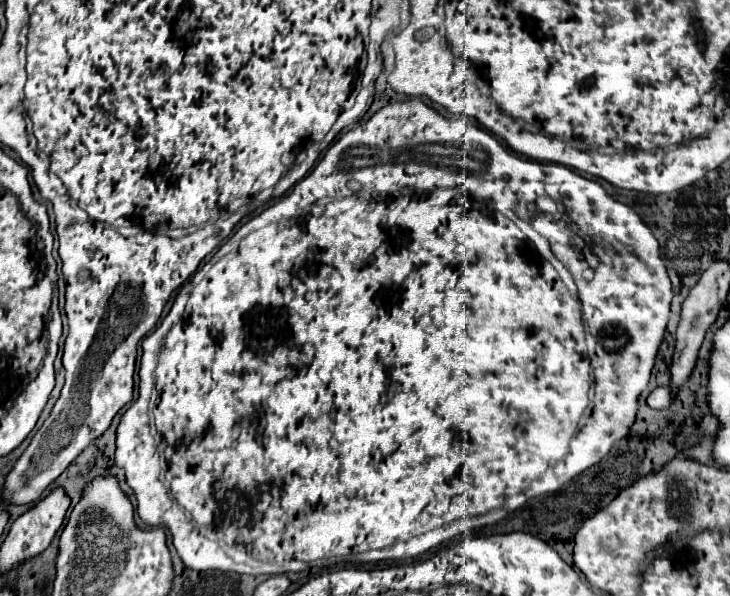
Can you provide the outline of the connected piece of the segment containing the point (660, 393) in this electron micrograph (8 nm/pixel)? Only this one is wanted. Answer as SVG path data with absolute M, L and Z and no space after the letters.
M660 386L660 388L652 390L650 396L646 398L646 404L648 404L650 408L658 408L658 410L668 408L670 402L672 402L672 396L668 394L668 386Z

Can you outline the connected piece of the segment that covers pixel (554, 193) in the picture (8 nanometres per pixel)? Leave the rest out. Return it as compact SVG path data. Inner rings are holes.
M418 98L388 104L368 122L340 136L306 178L229 237L190 281L181 287L159 327L142 341L140 398L120 418L114 464L124 470L126 484L134 490L140 520L148 526L170 530L174 548L184 566L190 570L228 570L254 576L300 572L301 561L332 556L352 556L362 562L416 557L474 526L498 522L506 512L523 507L532 498L562 491L586 468L598 464L610 452L612 444L630 432L636 420L638 396L648 386L654 358L666 332L672 300L670 278L660 258L660 246L632 208L610 198L598 182L586 180L560 164L522 158L506 150L498 138L490 136L488 130L472 118L444 118ZM350 178L358 180L364 188L350 192L346 188ZM534 200L536 210L554 216L558 214L557 203L561 201L570 220L598 244L594 248L602 248L608 254L608 264L602 262L600 268L594 270L592 280L584 280L582 268L566 268L556 262L550 240L532 224L532 218L537 215L528 204ZM153 373L158 397L149 416ZM244 498L248 498L252 506L234 506L236 502L244 502Z

